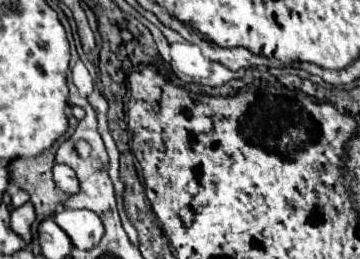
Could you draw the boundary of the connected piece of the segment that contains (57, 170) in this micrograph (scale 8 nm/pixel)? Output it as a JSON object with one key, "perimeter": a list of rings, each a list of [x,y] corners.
{"perimeter":[[[55,164],[53,166],[53,180],[67,194],[75,194],[79,190],[79,180],[77,180],[75,172],[65,164]]]}

